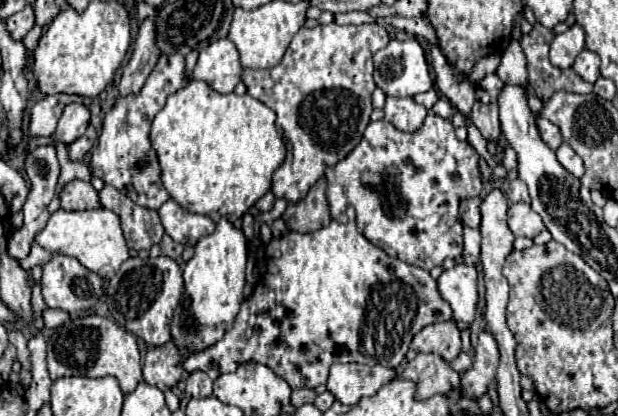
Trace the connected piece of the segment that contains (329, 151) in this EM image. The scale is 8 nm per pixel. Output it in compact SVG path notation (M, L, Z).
M331 22L327 26L301 28L277 66L265 70L243 70L241 80L247 86L247 94L277 114L277 128L287 144L285 162L273 174L271 192L275 198L285 198L287 202L301 200L311 184L325 176L325 168L341 162L359 144L373 112L373 54L385 48L385 44L389 44L389 32L381 24L373 22L359 26L339 26Z

